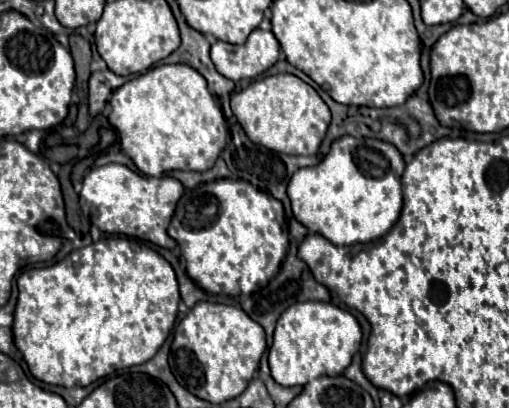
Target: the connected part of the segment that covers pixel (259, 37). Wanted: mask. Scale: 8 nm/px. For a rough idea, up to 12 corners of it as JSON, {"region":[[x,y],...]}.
{"region":[[272,31],[244,45],[214,41],[216,71],[232,81],[268,71],[280,55]]}

